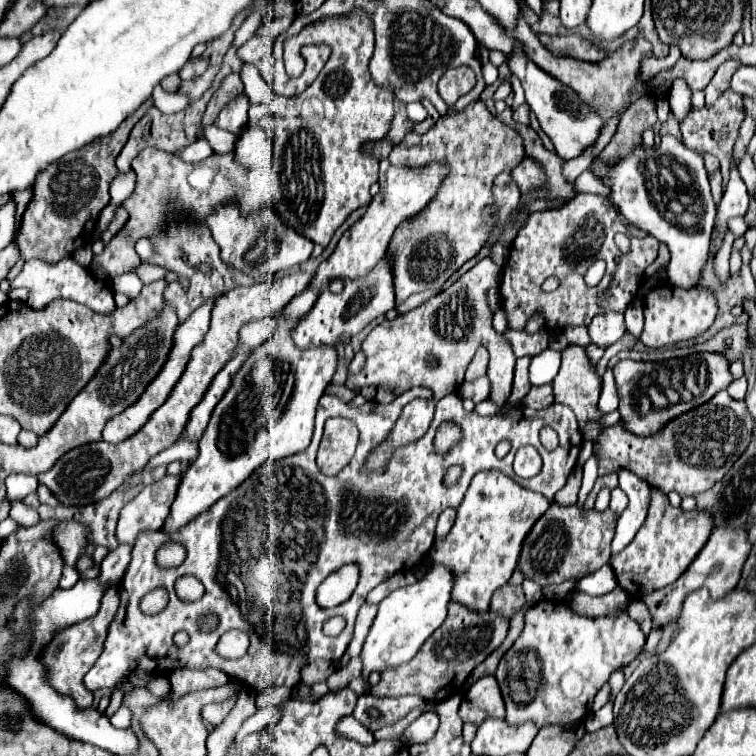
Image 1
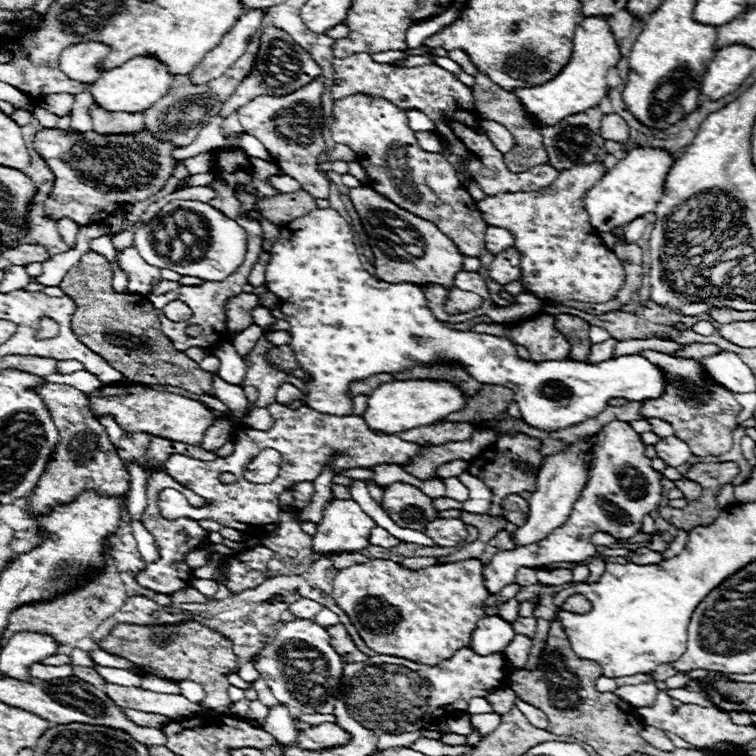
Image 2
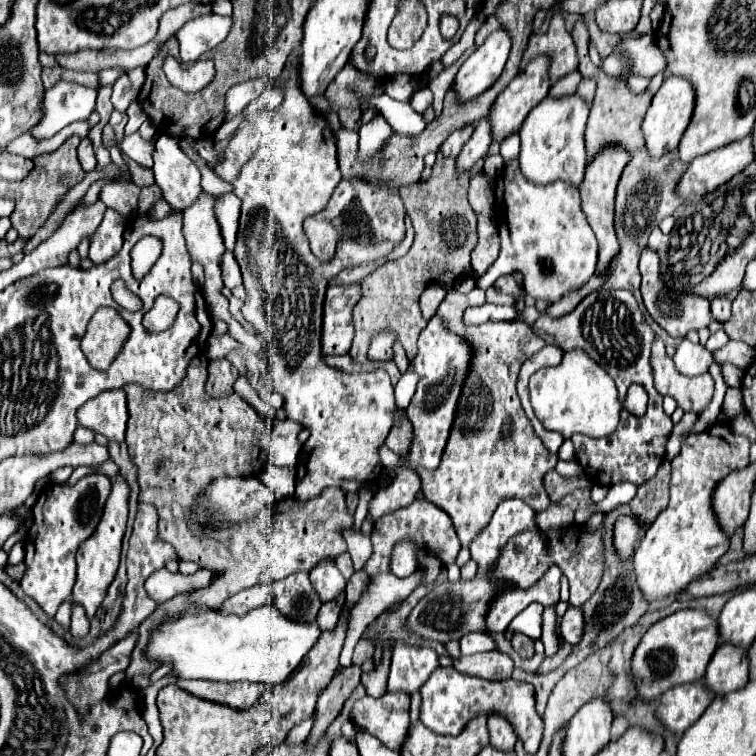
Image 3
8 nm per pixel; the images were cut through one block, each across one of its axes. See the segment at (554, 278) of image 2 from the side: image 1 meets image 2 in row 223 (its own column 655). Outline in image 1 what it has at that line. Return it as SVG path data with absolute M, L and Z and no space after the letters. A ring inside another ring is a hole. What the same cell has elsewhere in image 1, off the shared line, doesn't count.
M652 486L650 508L644 526L640 526L634 540L622 552L614 554L610 560L618 584L628 592L632 600L638 600L642 594L648 594L652 590L676 582L680 574L696 558L700 548L704 548L710 532L712 532L712 520L708 518L708 514L698 510L684 512L682 508L672 508L668 496L656 486Z

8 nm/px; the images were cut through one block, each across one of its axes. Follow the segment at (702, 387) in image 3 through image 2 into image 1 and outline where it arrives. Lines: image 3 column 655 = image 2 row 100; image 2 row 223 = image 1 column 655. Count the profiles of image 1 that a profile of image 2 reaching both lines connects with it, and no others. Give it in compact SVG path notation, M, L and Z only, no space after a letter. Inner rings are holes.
M726 390L718 392L712 400L692 408L650 436L638 436L626 430L624 422L608 426L598 436L598 474L630 470L638 478L646 480L650 486L660 490L676 490L684 496L698 496L700 492L712 488L724 474L734 466L742 452L750 444L754 420L748 412L744 400L734 400Z

